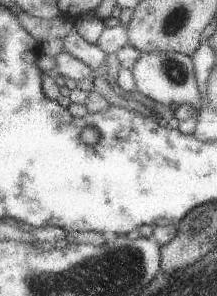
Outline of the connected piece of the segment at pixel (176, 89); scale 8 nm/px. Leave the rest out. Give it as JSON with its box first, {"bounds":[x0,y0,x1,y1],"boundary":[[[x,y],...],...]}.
{"bounds":[134,52,201,109],"boundary":[[[173,52],[142,53],[134,66],[138,90],[149,99],[167,107],[178,108],[185,103],[191,104],[196,109],[201,107],[201,89],[195,77],[195,63],[190,55]]]}

